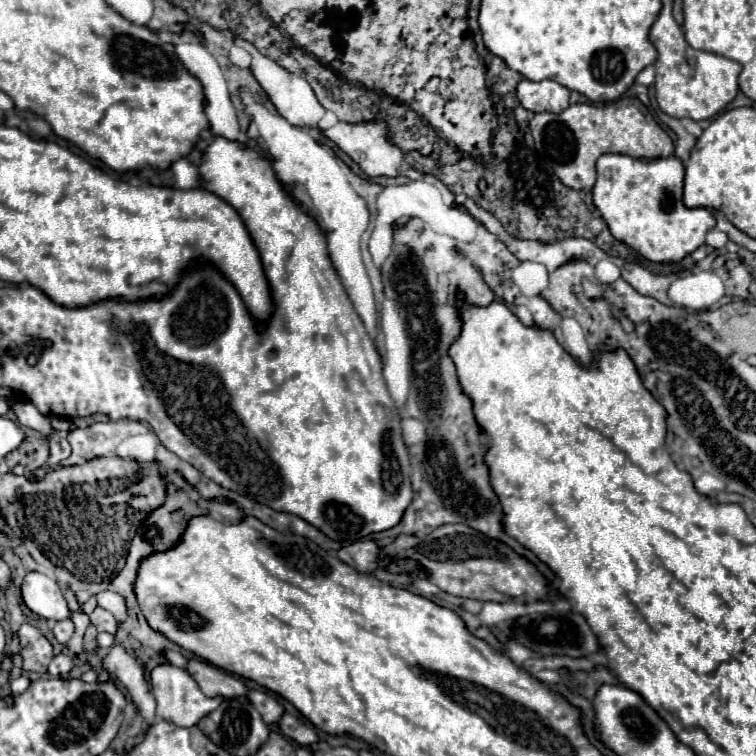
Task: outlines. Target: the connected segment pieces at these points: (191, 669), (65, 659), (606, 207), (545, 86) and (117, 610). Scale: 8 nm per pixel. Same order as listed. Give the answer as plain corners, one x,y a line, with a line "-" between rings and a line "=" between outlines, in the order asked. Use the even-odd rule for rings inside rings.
190,661
186,671
194,677
194,681
200,685
200,689
204,691
204,695
208,697
228,697
228,699
234,699
234,697
242,697
248,693
248,687
246,683
232,675
232,673
226,673
206,661
=
60,653
60,655
56,655
52,659
52,663
48,667
48,673
52,677
68,677
68,673
72,671
72,667
74,667
74,659
68,657
68,655
64,655
64,653
=
606,153
596,163
598,179
592,189
594,205
608,223
610,233
656,263
676,263
704,245
706,233
716,219
708,209
688,209
682,201
684,165
674,155
666,159
634,159
628,155
=
522,79
518,83
518,99
526,109
534,113
540,111
562,113
570,105
570,91
552,79
544,81
=
104,591
104,593
98,593
96,599
98,599
98,605
100,605
100,607
108,609
110,613
114,613
116,619
118,619
118,623
122,623
124,613
126,613
126,605
124,605
124,599
122,599
118,593
114,593
114,591

